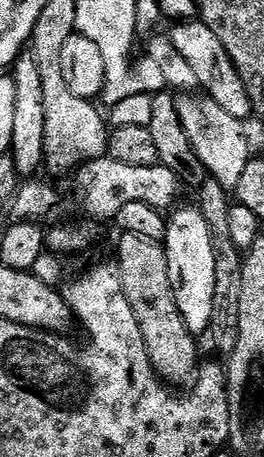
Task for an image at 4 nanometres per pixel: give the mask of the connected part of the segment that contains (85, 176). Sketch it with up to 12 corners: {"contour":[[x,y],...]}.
{"contour":[[107,157],[75,172],[92,221],[142,201],[168,213],[180,180],[159,165]]}

